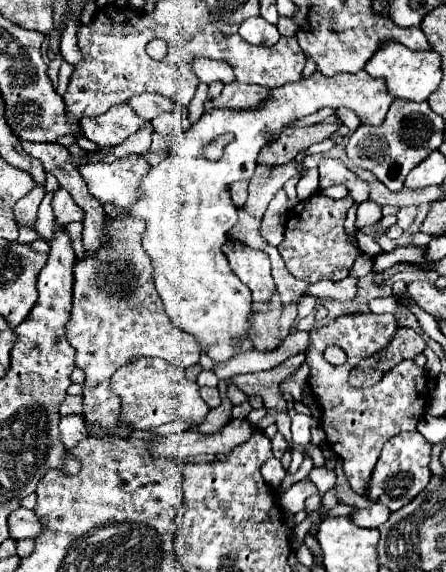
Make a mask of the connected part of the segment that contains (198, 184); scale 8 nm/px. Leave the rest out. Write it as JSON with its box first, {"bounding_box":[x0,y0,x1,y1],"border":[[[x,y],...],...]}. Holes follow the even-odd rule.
{"bounding_box":[131,71,393,361],"border":[[[367,71],[359,73],[337,73],[333,77],[323,77],[321,73],[313,73],[309,79],[299,79],[295,83],[277,87],[269,93],[267,99],[263,99],[253,109],[207,109],[195,121],[185,129],[181,135],[171,135],[167,157],[159,161],[159,165],[151,167],[139,181],[137,195],[139,199],[131,207],[131,215],[135,219],[145,221],[145,233],[143,233],[143,249],[151,257],[153,265],[153,279],[155,287],[163,299],[165,311],[171,317],[173,325],[185,329],[187,333],[193,333],[199,341],[205,353],[209,353],[215,361],[225,361],[235,355],[235,349],[231,345],[237,337],[247,337],[247,325],[251,321],[251,293],[249,289],[239,281],[239,277],[229,269],[229,263],[223,255],[223,243],[229,233],[229,229],[237,223],[237,207],[231,203],[229,197],[229,185],[233,181],[251,179],[255,167],[257,167],[257,155],[259,151],[271,143],[273,133],[281,133],[287,127],[291,127],[297,119],[303,119],[307,115],[317,113],[323,107],[347,107],[355,111],[361,125],[381,125],[381,121],[387,115],[389,105],[393,99],[385,93],[385,83],[381,79],[369,77]],[[221,135],[231,135],[231,141],[223,147],[223,155],[217,161],[211,161],[203,157],[203,151],[213,145]]]}

